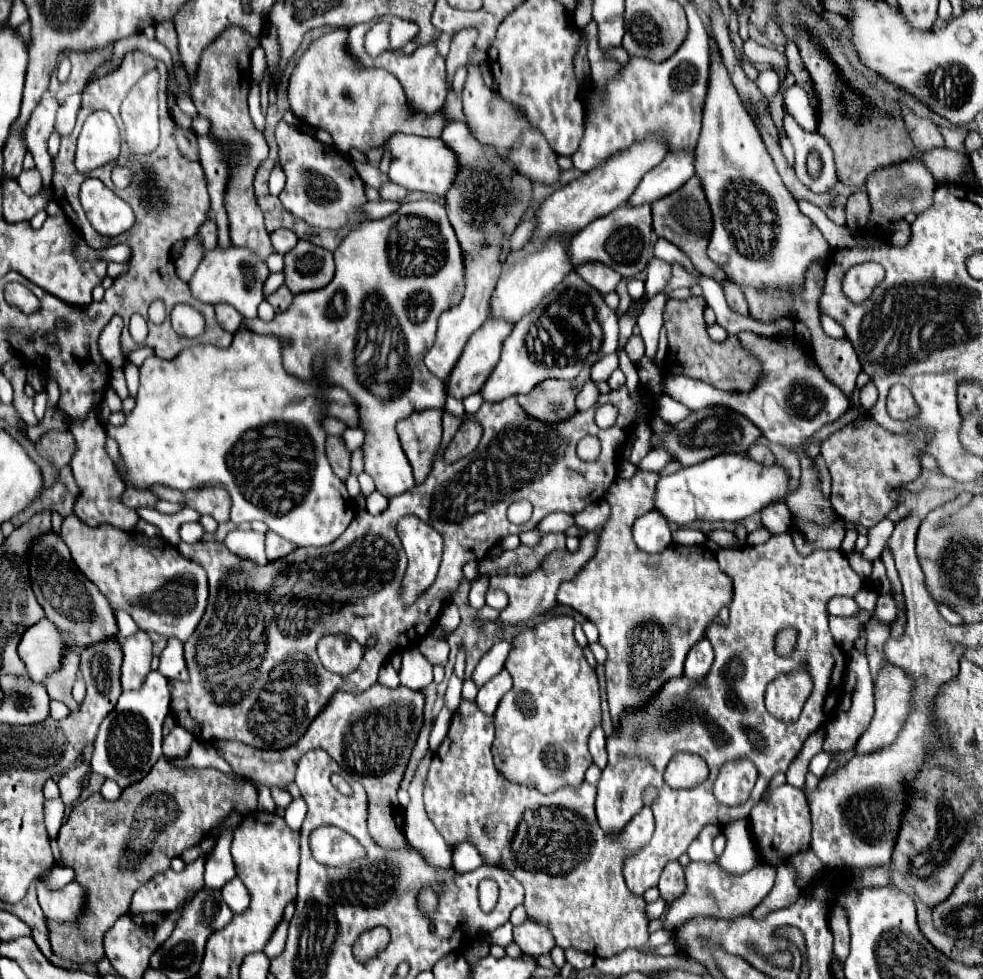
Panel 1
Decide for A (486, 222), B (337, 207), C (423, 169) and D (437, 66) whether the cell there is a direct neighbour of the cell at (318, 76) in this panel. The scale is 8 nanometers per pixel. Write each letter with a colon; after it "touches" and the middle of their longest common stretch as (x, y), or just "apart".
A: touches (443, 128)
B: touches (340, 151)
C: touches (411, 134)
D: touches (390, 74)

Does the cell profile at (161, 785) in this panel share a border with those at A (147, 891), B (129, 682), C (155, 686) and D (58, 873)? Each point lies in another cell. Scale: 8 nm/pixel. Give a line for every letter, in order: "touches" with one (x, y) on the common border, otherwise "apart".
A: touches (144, 884)
B: apart
C: touches (145, 775)
D: touches (71, 868)

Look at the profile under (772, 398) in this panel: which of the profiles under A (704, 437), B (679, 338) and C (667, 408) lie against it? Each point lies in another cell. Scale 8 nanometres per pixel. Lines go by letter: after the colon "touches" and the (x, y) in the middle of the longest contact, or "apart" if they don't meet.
A: touches (735, 412)
B: touches (723, 389)
C: touches (677, 400)

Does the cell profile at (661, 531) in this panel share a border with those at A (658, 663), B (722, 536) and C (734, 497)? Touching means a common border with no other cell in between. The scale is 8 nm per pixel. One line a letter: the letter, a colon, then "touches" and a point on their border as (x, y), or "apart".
A: touches (635, 542)
B: apart
C: touches (661, 514)

